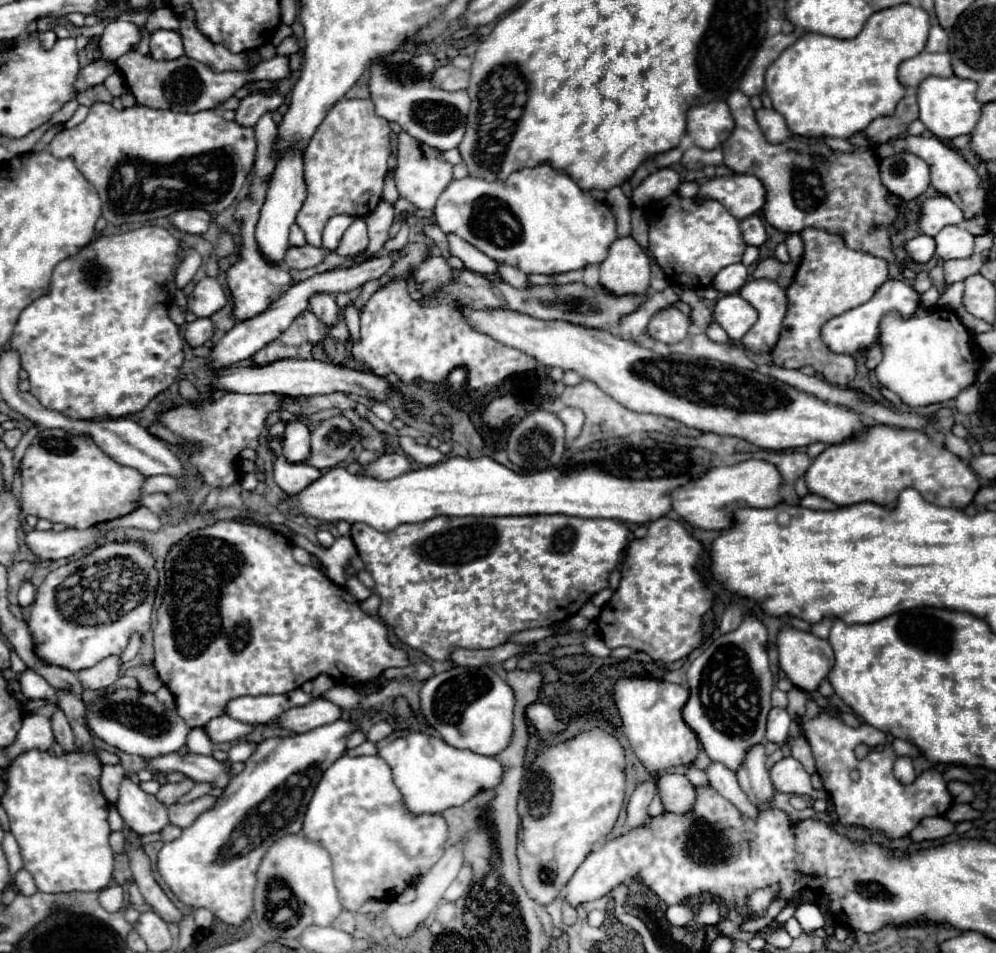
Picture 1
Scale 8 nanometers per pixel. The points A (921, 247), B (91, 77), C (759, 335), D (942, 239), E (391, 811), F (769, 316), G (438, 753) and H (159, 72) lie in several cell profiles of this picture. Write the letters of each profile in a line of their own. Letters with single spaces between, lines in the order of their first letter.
A
B
C F
D
E
G
H

